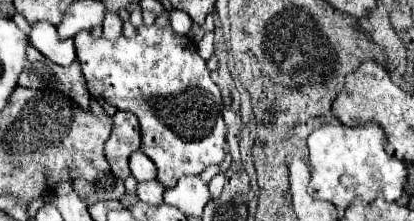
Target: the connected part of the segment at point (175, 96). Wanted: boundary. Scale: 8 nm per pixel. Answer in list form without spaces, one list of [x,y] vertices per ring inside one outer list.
[[[139,25],[137,29],[137,35],[127,39],[127,37],[117,37],[117,39],[105,39],[105,37],[99,37],[95,39],[89,31],[81,31],[75,39],[75,51],[77,51],[77,61],[81,63],[81,69],[83,69],[83,75],[87,79],[87,89],[89,93],[95,97],[95,99],[103,99],[105,103],[117,107],[119,111],[129,111],[133,113],[137,119],[139,119],[139,125],[141,125],[141,151],[153,159],[153,163],[157,165],[157,181],[163,185],[163,187],[173,187],[183,175],[201,175],[209,165],[213,163],[221,163],[225,159],[225,123],[223,123],[223,101],[221,101],[221,93],[219,93],[219,87],[211,81],[209,77],[209,69],[207,69],[207,63],[199,57],[197,53],[197,47],[195,43],[189,39],[189,37],[183,37],[183,35],[177,35],[171,25],[167,27],[159,27],[159,25]]]

